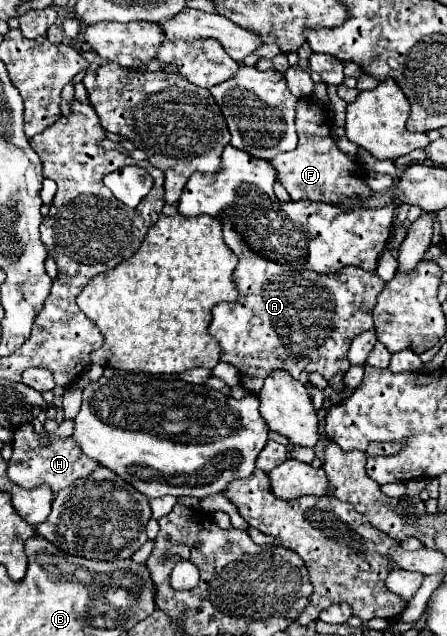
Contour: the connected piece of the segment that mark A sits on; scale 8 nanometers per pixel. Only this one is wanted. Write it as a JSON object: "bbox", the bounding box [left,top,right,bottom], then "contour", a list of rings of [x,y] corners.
{"bbox":[208,218,384,394],"contour":[[[222,218],[224,242],[238,256],[238,266],[234,270],[234,280],[238,284],[238,300],[234,304],[216,304],[212,308],[212,322],[208,334],[220,342],[220,360],[234,364],[240,370],[240,382],[252,394],[258,394],[264,378],[274,368],[288,370],[296,380],[306,384],[310,372],[320,372],[334,390],[342,390],[342,374],[350,368],[346,358],[350,342],[354,336],[374,327],[373,313],[378,294],[384,288],[384,280],[374,272],[348,266],[340,274],[318,274],[312,270],[284,270],[270,260],[256,256],[242,238],[234,232],[228,218]]]}

